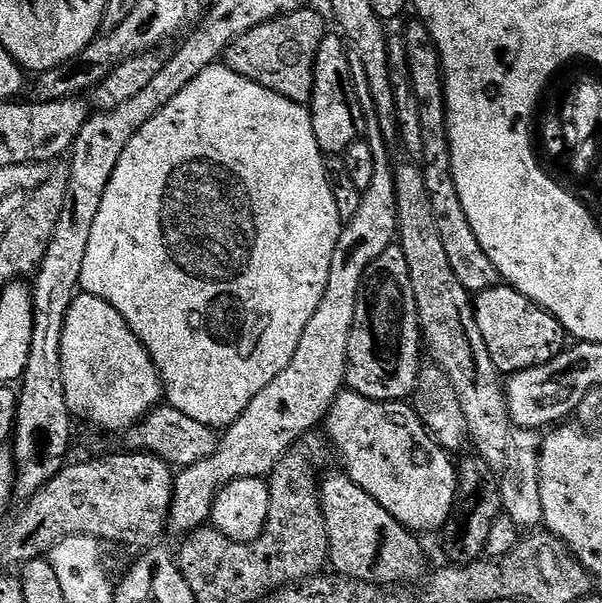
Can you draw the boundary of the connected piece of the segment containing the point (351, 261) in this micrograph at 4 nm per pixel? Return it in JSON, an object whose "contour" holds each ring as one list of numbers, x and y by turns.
{"contour":[[351,52,349,66,352,67,354,86,365,113,365,138,372,147,375,160,375,174,372,185,363,190,360,210,356,219,352,219,342,230,336,251,332,255,332,271,328,275,328,287,316,315,308,319,304,335,300,335,300,344,292,363,248,403,248,407,221,434,218,452,208,459,190,465,173,478,174,498,168,501,168,525,181,535,189,535,203,528,210,521,210,512,214,509,214,500,222,492,224,485,231,485,236,479,269,478,278,462,309,429,323,424,339,393,346,385,346,364,348,347,352,343,352,323,360,312,358,292,362,286,362,277,366,269,389,245,395,244,398,235,398,204,396,203,396,183,394,167,388,155,388,143,380,134,380,123,376,118,375,105,368,91,368,79,364,73,364,63]]}

